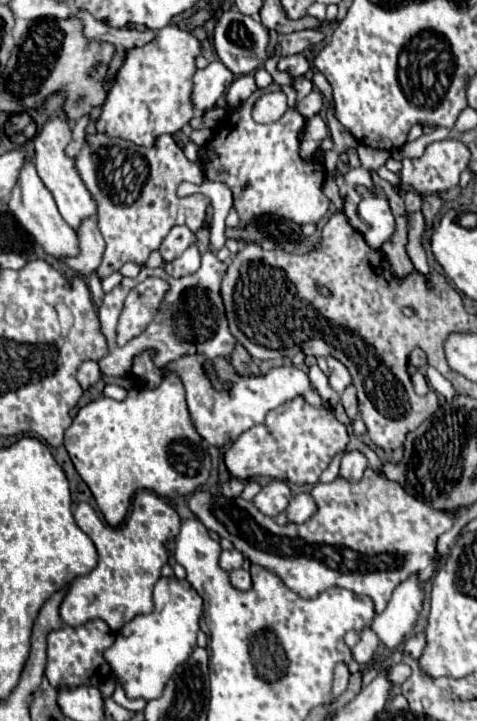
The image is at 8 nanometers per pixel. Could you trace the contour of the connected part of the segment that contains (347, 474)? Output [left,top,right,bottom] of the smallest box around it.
[341,451,367,483]

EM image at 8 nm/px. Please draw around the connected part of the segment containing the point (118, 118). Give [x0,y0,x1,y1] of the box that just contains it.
[97,25,201,147]

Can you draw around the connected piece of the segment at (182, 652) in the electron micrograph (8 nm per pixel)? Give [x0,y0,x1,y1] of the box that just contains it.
[105,577,203,701]

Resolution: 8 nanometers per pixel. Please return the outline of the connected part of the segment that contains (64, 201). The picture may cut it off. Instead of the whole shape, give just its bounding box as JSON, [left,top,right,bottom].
[33,117,97,231]

